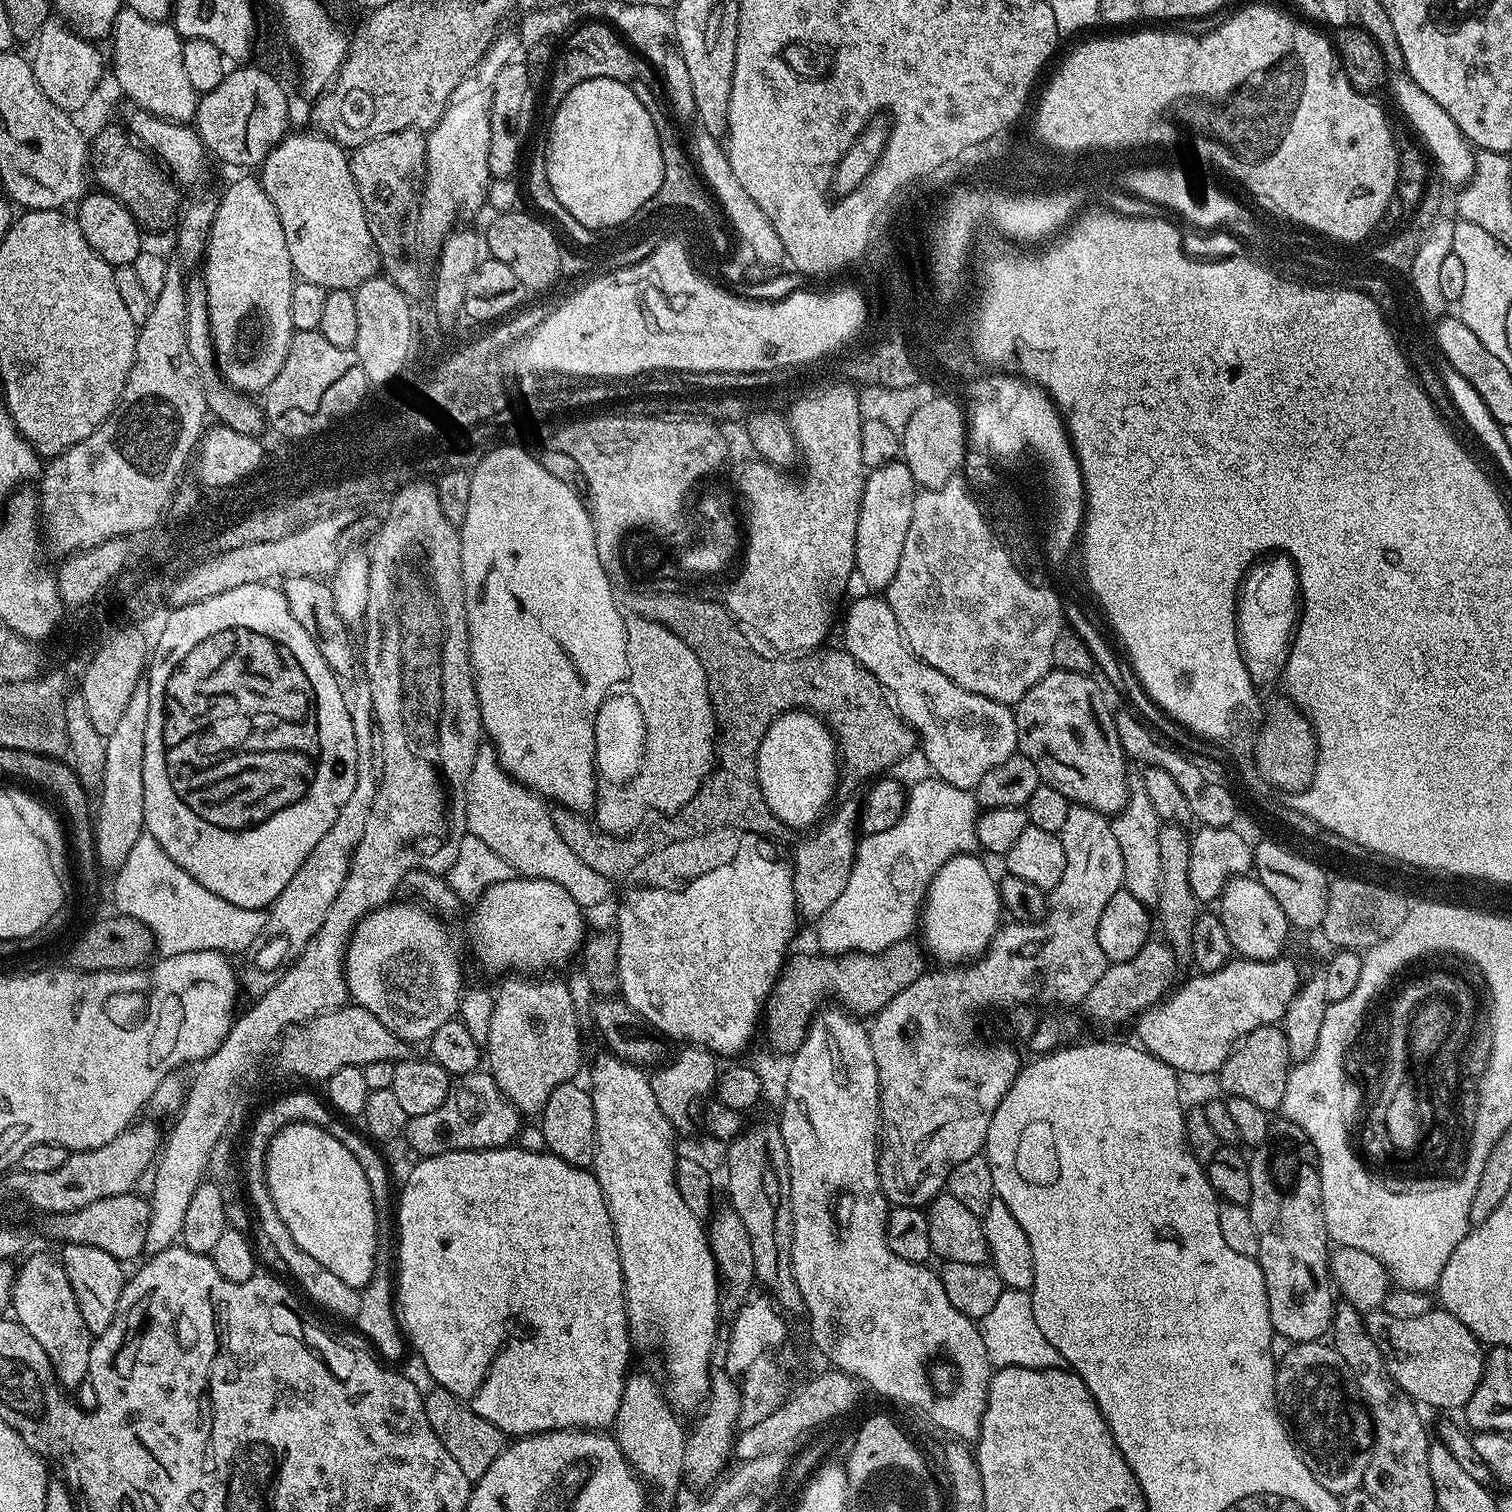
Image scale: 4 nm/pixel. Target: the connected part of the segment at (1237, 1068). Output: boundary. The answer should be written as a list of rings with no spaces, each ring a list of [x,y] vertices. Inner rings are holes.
[[[1267,1024],[1242,1037],[1220,1068],[1218,1079],[1228,1096],[1247,1098],[1254,1102],[1254,1106],[1262,1106],[1262,1110],[1272,1114],[1280,1108],[1286,1094],[1289,1067],[1288,1043],[1283,1027]]]

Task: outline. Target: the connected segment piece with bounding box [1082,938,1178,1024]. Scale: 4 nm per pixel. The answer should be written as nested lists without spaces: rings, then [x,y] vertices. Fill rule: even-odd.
[[[1148,939],[1142,946],[1142,950],[1138,954],[1134,954],[1134,958],[1117,964],[1109,963],[1108,969],[1102,974],[1102,978],[1098,978],[1094,990],[1090,990],[1090,994],[1084,999],[1083,1011],[1088,1011],[1089,1018],[1096,1024],[1124,1024],[1127,1020],[1128,1023],[1135,1021],[1140,1013],[1160,1003],[1172,976],[1172,967],[1175,966],[1176,959],[1178,959],[1177,953],[1163,939]]]

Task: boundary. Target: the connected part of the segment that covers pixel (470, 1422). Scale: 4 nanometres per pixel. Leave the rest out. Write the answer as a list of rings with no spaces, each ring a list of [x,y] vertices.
[[[437,1386],[423,1393],[423,1398],[430,1430],[438,1434],[438,1442],[442,1442],[442,1446],[450,1450],[450,1458],[458,1462],[458,1467],[462,1469],[462,1474],[466,1474],[468,1481],[480,1480],[482,1474],[490,1470],[494,1458],[498,1458],[498,1454],[502,1454],[506,1447],[506,1433],[486,1418],[474,1414],[474,1410],[470,1410],[466,1402],[450,1394],[450,1390]]]

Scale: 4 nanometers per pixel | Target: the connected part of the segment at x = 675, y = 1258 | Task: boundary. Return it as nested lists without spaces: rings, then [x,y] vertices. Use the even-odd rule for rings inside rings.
[[[603,1054],[592,1064],[592,1084],[590,1091],[594,1102],[594,1118],[596,1119],[596,1158],[594,1161],[594,1175],[598,1186],[604,1195],[604,1201],[608,1207],[608,1213],[614,1226],[614,1234],[618,1242],[618,1254],[622,1266],[622,1278],[624,1279],[624,1298],[628,1306],[628,1334],[633,1345],[648,1348],[651,1344],[660,1344],[660,1348],[668,1357],[664,1360],[664,1368],[668,1371],[668,1384],[666,1380],[666,1395],[673,1405],[681,1413],[695,1413],[707,1401],[708,1398],[708,1370],[713,1363],[712,1343],[716,1340],[716,1319],[722,1316],[722,1281],[720,1272],[714,1262],[714,1254],[708,1245],[708,1234],[705,1225],[682,1202],[682,1194],[678,1194],[678,1186],[674,1182],[676,1173],[676,1136],[672,1123],[658,1110],[658,1098],[654,1098],[652,1081],[645,1069],[637,1068],[635,1064],[627,1064],[624,1060],[611,1054]]]

